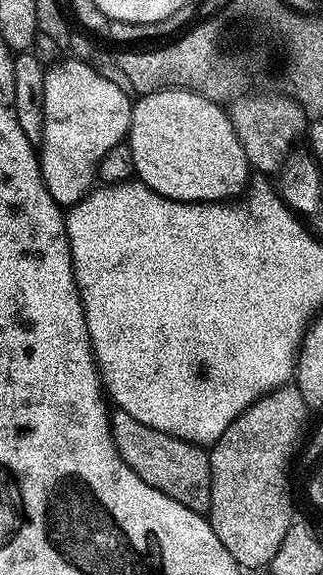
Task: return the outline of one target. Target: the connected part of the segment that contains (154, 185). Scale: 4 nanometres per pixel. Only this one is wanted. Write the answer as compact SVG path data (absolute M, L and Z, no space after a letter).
M162 90L161 92L142 95L132 105L131 129L128 130L126 136L126 141L133 152L133 164L135 165L138 181L144 182L153 192L157 192L169 200L177 200L178 202L220 202L223 204L228 200L238 199L249 186L249 181L247 182L249 165L246 160L245 150L242 148L241 140L238 139L234 124L231 123L230 113L226 109L223 111L221 107L222 105L219 102L210 102L208 98L202 98L200 94L194 94L188 90Z

